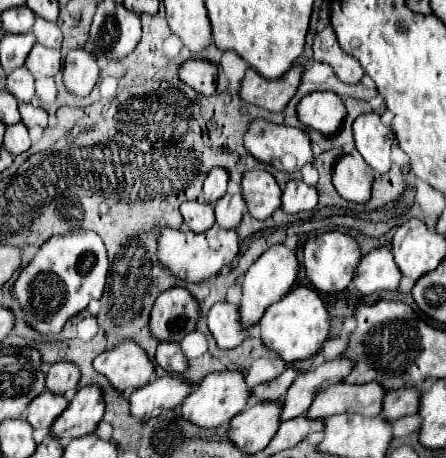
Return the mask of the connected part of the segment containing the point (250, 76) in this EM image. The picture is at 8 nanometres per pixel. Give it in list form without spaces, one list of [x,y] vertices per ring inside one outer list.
[[[294,66],[282,78],[268,82],[266,78],[260,78],[260,74],[256,74],[252,68],[248,68],[242,78],[240,98],[248,104],[266,108],[270,112],[280,112],[286,108],[286,104],[294,96],[300,84],[300,76],[302,76],[302,68]]]

